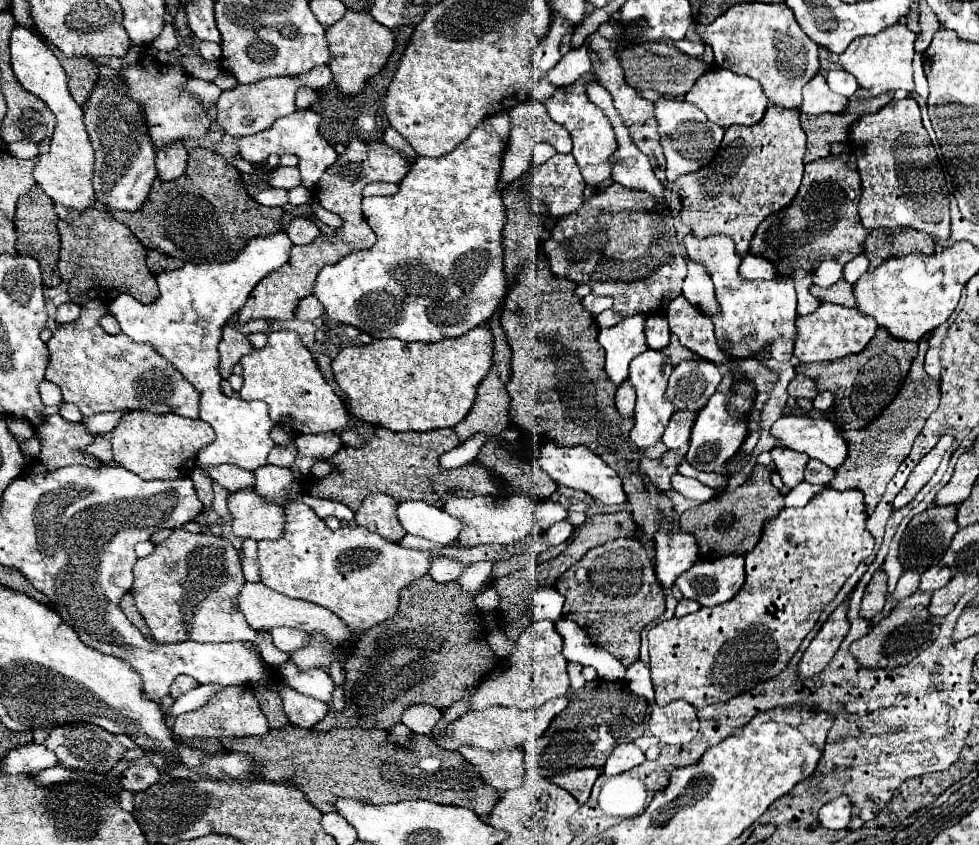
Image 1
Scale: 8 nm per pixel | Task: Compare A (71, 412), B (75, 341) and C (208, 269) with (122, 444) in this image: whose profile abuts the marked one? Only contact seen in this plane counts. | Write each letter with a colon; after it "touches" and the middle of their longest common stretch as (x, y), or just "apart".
A: apart
B: touches (163, 413)
C: touches (210, 443)

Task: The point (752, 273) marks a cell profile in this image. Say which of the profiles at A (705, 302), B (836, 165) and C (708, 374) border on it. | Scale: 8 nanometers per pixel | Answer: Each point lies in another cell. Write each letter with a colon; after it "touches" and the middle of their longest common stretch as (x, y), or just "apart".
A: apart
B: touches (768, 260)
C: apart

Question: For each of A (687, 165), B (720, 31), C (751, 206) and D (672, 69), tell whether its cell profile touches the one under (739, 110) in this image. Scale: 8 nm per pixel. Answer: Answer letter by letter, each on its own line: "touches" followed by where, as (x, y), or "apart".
A: touches (704, 113)
B: touches (746, 76)
C: touches (749, 125)
D: touches (696, 81)

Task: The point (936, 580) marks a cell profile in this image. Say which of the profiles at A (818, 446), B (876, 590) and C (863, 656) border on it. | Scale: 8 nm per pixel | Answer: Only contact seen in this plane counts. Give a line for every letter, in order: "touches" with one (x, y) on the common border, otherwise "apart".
A: apart
B: apart
C: touches (924, 592)

